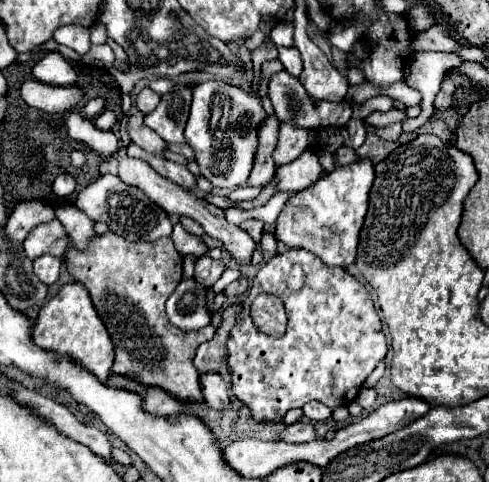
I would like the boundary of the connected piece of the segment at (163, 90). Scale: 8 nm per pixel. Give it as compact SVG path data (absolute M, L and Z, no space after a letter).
M157 78L157 80L153 80L153 82L149 84L149 88L159 90L159 94L167 94L167 92L171 92L175 86L177 86L177 84L175 84L173 80L169 80L169 78Z

